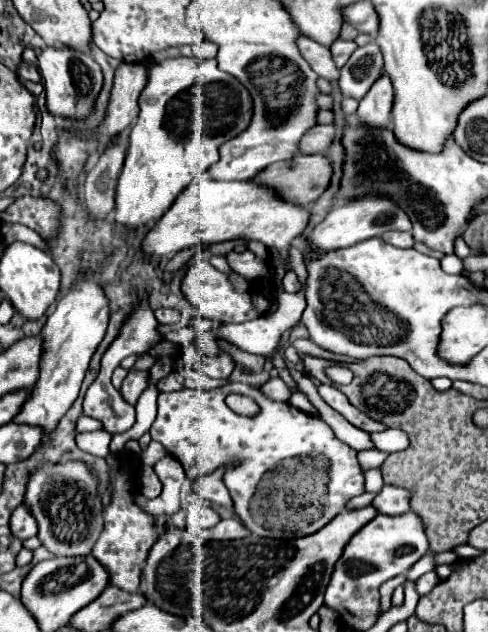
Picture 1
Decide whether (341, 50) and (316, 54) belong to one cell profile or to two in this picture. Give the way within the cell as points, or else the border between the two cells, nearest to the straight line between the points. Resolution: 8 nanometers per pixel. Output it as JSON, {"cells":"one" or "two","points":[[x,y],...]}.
{"cells":"two","points":[[329,47],[332,54],[332,59],[334,60],[336,67],[340,70]]}

